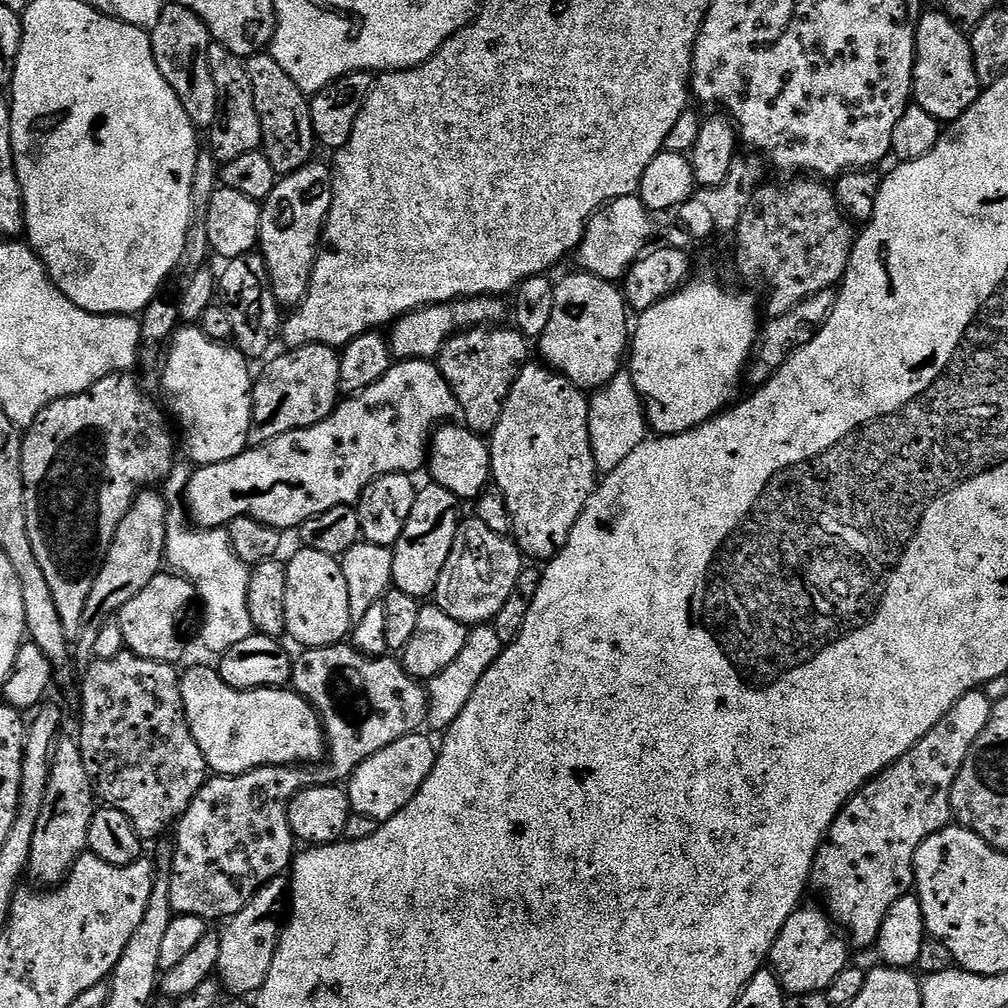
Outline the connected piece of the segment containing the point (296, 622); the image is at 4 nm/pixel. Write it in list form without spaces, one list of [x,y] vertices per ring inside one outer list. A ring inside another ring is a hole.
[[[301,547],[286,564],[286,632],[305,649],[325,648],[339,644],[353,631],[354,622],[350,618],[350,590],[346,590],[346,574],[342,574],[339,559],[318,550]]]

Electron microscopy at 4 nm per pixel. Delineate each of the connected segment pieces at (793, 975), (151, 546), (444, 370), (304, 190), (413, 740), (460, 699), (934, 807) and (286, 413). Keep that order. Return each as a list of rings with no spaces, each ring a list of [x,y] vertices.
[[[797,907],[796,911],[790,914],[790,918],[782,926],[782,930],[774,942],[770,957],[770,971],[776,975],[788,996],[825,992],[830,986],[830,982],[834,982],[834,978],[838,978],[838,974],[842,974],[842,970],[849,967],[850,964],[850,960],[848,960],[849,941],[843,935],[836,936],[837,929],[834,927],[833,921],[819,907],[817,907],[818,909],[804,907]]]
[[[137,491],[135,502],[130,510],[126,510],[122,522],[118,522],[118,530],[105,554],[100,573],[94,578],[94,586],[86,598],[86,610],[82,610],[78,645],[85,654],[91,653],[103,624],[120,613],[122,606],[126,606],[126,602],[130,602],[130,598],[134,598],[134,594],[144,589],[146,582],[150,582],[150,578],[162,570],[165,563],[166,518],[170,504],[163,495],[160,497],[156,492],[159,491]]]
[[[481,326],[457,331],[440,347],[438,367],[456,399],[459,415],[471,432],[491,434],[502,418],[508,391],[516,374],[529,359],[529,341],[515,327]]]
[[[309,162],[304,168],[277,179],[274,190],[260,204],[258,251],[268,267],[268,283],[281,309],[295,309],[308,292],[324,223],[332,205],[332,170],[326,163]]]
[[[411,732],[408,736],[398,738],[398,742],[390,742],[378,754],[370,754],[366,762],[359,764],[346,781],[348,801],[353,812],[366,818],[374,818],[383,822],[394,818],[422,790],[422,782],[430,778],[430,770],[434,770],[434,762],[438,748],[420,732]]]
[[[485,622],[468,628],[466,646],[462,646],[462,651],[438,674],[434,674],[432,680],[427,681],[428,689],[428,723],[429,729],[433,728],[437,734],[448,731],[449,726],[466,710],[466,702],[470,702],[470,694],[474,694],[478,682],[482,682],[482,674],[494,666],[494,662],[505,650],[506,645],[495,634],[491,623]]]
[[[977,690],[958,698],[958,702],[954,702],[942,722],[938,722],[938,726],[930,730],[930,734],[926,734],[910,751],[902,754],[902,758],[894,761],[885,772],[880,772],[873,780],[861,786],[844,803],[843,810],[834,818],[827,836],[816,851],[810,877],[811,887],[820,891],[827,915],[841,929],[845,928],[843,931],[853,949],[871,949],[875,945],[882,922],[894,902],[913,891],[916,874],[912,867],[918,846],[922,846],[926,838],[949,827],[953,819],[950,794],[954,778],[958,778],[958,770],[962,770],[966,754],[970,754],[970,746],[974,746],[978,734],[986,730],[986,722],[990,722],[993,701],[988,700],[986,693],[987,691]]]
[[[307,344],[285,353],[285,356],[280,356],[277,360],[269,359],[264,373],[255,377],[249,445],[269,444],[282,434],[314,426],[335,412],[341,399],[340,352],[337,349],[325,344]]]

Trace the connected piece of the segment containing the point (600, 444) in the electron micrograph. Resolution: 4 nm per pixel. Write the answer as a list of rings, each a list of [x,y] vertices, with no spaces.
[[[621,370],[610,383],[591,393],[588,401],[588,429],[597,473],[607,474],[618,470],[622,461],[632,451],[638,450],[650,429],[648,418],[644,414],[644,402],[634,386],[631,371]]]

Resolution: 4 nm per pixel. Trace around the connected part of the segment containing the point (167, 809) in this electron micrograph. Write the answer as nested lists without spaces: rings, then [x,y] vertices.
[[[123,650],[109,660],[93,659],[91,663],[92,665],[84,672],[84,681],[81,679],[78,684],[78,689],[80,688],[80,736],[78,735],[78,743],[82,750],[82,762],[86,762],[86,770],[90,774],[92,787],[95,788],[97,797],[107,807],[122,810],[122,814],[126,814],[126,818],[130,818],[130,822],[134,826],[134,830],[140,835],[141,841],[148,842],[155,836],[162,835],[167,828],[169,831],[175,825],[180,815],[190,806],[194,794],[198,794],[198,790],[202,790],[202,786],[210,778],[208,763],[202,754],[202,750],[198,750],[198,742],[194,742],[194,734],[190,730],[182,706],[181,673],[175,672],[177,669],[171,664],[138,658],[134,653],[127,650]]]

